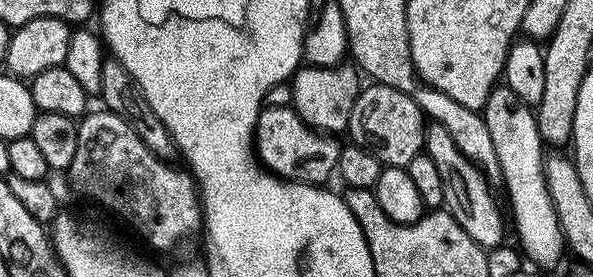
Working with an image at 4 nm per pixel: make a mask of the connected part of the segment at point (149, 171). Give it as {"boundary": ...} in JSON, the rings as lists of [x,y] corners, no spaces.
{"boundary":[[[107,111],[89,112],[79,122],[78,152],[74,163],[66,170],[66,177],[72,189],[84,201],[121,217],[146,244],[160,253],[172,253],[179,245],[187,243],[191,237],[201,236],[204,227],[204,211],[200,203],[200,191],[196,178],[187,168],[175,169],[175,164],[164,161],[118,115]]]}

